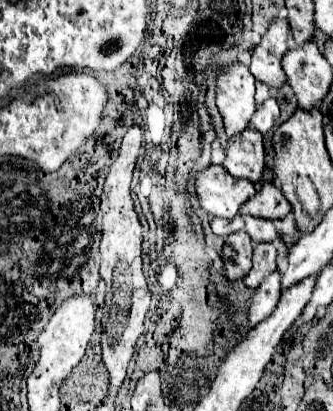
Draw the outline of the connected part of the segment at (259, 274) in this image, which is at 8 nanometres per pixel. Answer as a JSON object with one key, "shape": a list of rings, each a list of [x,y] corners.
{"shape":[[[271,243],[255,245],[255,249],[253,249],[253,269],[243,279],[243,283],[249,289],[257,289],[263,283],[263,279],[277,269],[275,259],[277,259],[277,251],[275,251],[275,247]]]}

